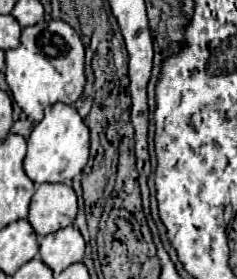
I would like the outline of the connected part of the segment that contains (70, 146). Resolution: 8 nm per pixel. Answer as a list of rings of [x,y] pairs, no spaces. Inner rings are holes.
[[[56,102],[54,106],[46,108],[44,120],[34,126],[30,138],[28,138],[28,154],[24,158],[24,170],[32,182],[44,184],[44,182],[62,182],[70,184],[76,174],[82,172],[82,168],[88,162],[88,150],[90,150],[90,130],[76,112],[74,106],[68,106],[64,102]]]

